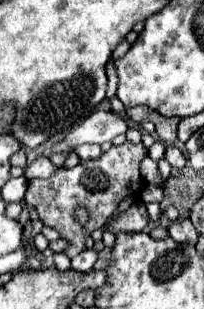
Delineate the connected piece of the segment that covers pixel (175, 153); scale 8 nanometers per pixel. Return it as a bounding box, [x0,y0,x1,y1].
[164,144,186,168]

